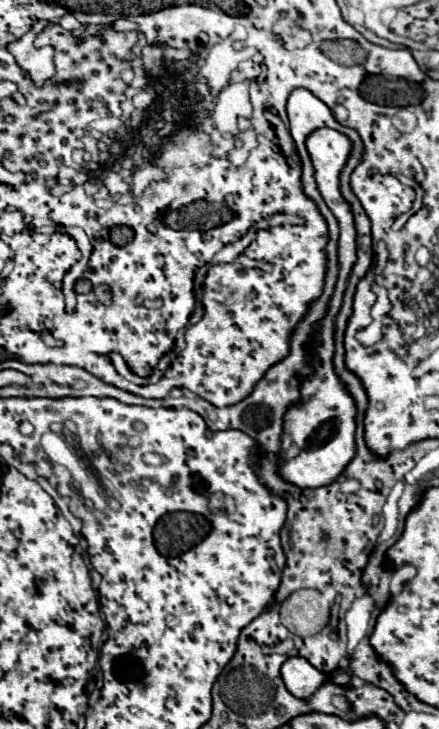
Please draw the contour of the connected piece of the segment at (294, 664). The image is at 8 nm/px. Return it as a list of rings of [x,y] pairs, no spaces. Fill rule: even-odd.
[[[301,656],[287,658],[281,666],[281,678],[287,686],[287,690],[301,700],[307,700],[313,696],[313,680],[315,680],[315,668]]]

